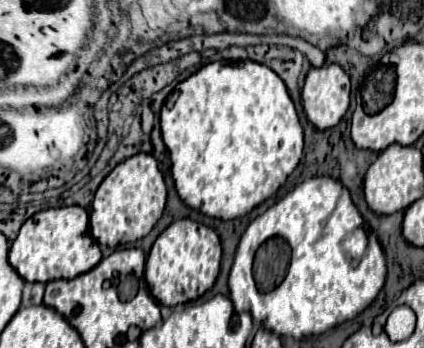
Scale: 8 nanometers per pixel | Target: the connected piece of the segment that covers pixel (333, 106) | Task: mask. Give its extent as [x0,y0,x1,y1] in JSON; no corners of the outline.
[302,65,350,129]

